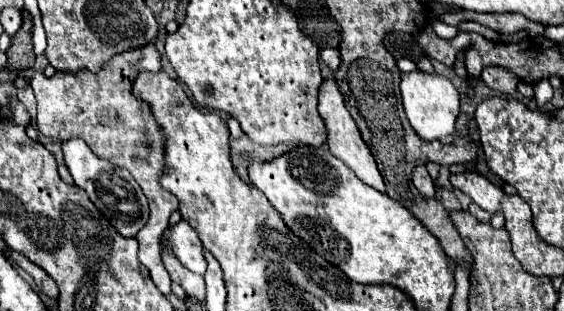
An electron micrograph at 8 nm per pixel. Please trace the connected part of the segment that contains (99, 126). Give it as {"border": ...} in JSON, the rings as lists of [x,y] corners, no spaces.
{"border":[[[141,47],[137,51],[125,51],[121,55],[115,55],[113,59],[109,59],[109,63],[105,63],[105,69],[101,69],[101,73],[91,73],[87,69],[81,69],[77,73],[61,73],[57,71],[53,77],[45,77],[43,73],[33,73],[33,93],[37,99],[37,127],[39,131],[55,141],[67,141],[73,137],[81,137],[95,155],[129,169],[129,173],[135,177],[135,181],[141,185],[143,193],[149,199],[149,207],[151,207],[151,217],[147,221],[147,225],[137,233],[137,241],[139,241],[139,261],[149,269],[151,279],[155,281],[155,285],[159,287],[159,291],[163,291],[165,295],[171,293],[171,279],[169,273],[161,261],[161,245],[159,245],[159,237],[163,233],[163,229],[169,225],[169,215],[173,211],[177,211],[177,197],[169,191],[165,191],[159,185],[161,175],[165,173],[165,141],[167,135],[163,133],[161,125],[155,121],[151,105],[139,97],[133,95],[133,81],[141,71],[151,71],[151,73],[159,73],[163,69],[161,63],[161,55],[155,47]]]}

